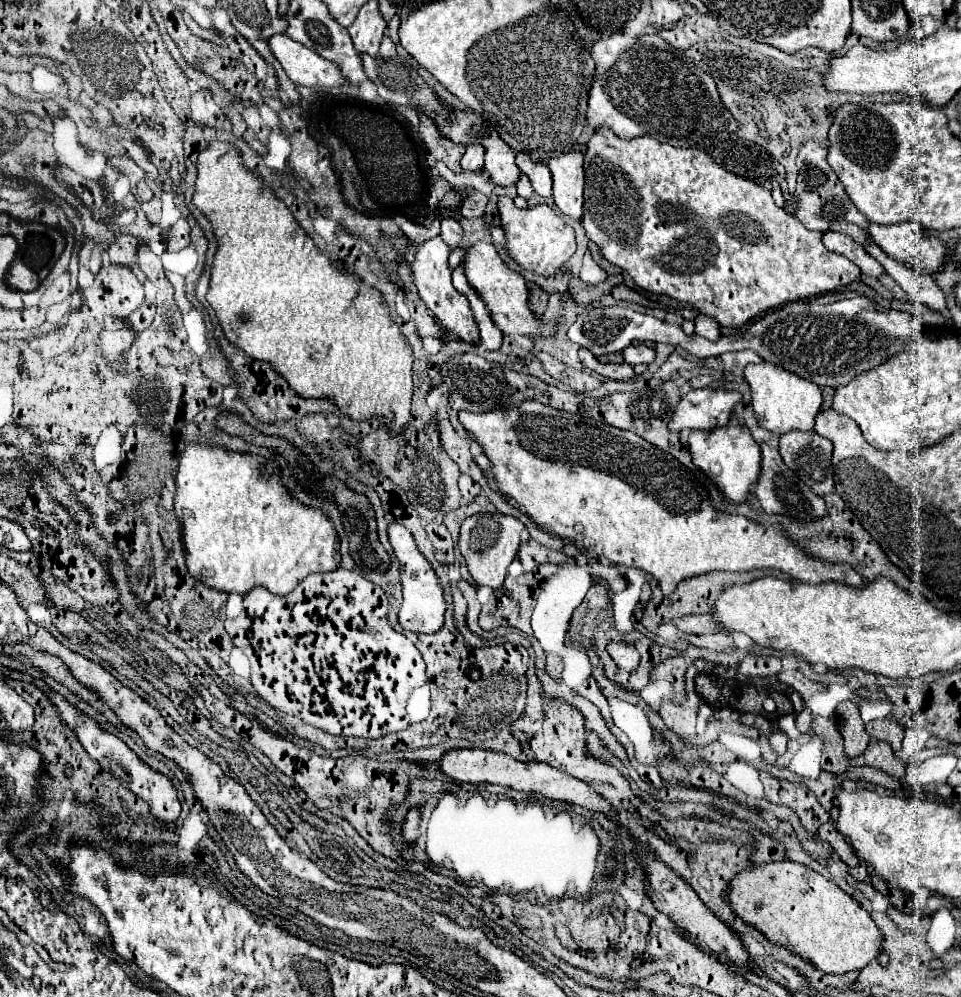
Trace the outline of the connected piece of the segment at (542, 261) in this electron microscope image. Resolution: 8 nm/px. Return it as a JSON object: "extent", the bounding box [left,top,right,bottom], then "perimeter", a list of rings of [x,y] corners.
{"extent":[499,197,575,277],"perimeter":[[[499,197],[501,227],[507,237],[507,253],[527,271],[543,277],[553,277],[575,253],[575,231],[549,205],[541,203],[527,209],[517,209],[511,197]]]}

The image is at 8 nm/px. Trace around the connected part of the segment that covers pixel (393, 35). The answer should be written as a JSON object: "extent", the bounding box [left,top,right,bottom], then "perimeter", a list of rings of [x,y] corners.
{"extent":[387,14,404,53],"perimeter":[[[396,14],[388,23],[387,29],[389,37],[394,41],[394,43],[397,45],[397,52],[399,53],[399,50],[404,50],[402,47],[399,46],[399,28],[401,21],[400,14]]]}

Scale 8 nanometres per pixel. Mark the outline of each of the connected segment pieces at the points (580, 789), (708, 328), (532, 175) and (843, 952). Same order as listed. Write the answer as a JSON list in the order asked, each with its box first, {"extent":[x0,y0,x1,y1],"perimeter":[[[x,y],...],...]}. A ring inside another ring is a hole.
[{"extent":[437,749,615,819],"perimeter":[[[449,749],[441,755],[437,765],[439,765],[439,773],[443,773],[445,777],[449,777],[453,781],[495,783],[495,785],[511,787],[511,789],[523,791],[523,793],[541,793],[547,799],[559,799],[559,801],[575,803],[575,805],[581,805],[581,807],[587,807],[593,811],[601,811],[607,817],[615,819],[611,805],[601,795],[593,793],[593,789],[589,789],[589,785],[585,785],[583,781],[579,781],[567,773],[553,769],[547,763],[517,761],[505,753],[495,753],[495,751],[485,751],[485,749]]]},{"extent":[695,313,721,339],"perimeter":[[[699,313],[697,319],[695,319],[695,333],[707,337],[707,339],[717,339],[721,337],[721,325],[717,323],[717,319],[705,315],[705,313]]]},{"extent":[517,153,551,197],"perimeter":[[[517,153],[517,167],[531,179],[533,189],[541,197],[551,197],[551,173],[547,163],[533,161],[529,153]]]},{"extent":[727,859,883,975],"perimeter":[[[789,859],[779,863],[767,863],[751,867],[731,881],[727,901],[733,905],[735,913],[747,923],[765,933],[773,943],[781,943],[793,953],[801,955],[805,961],[813,963],[823,973],[843,975],[853,969],[863,969],[869,961],[873,961],[883,951],[883,933],[871,919],[871,915],[841,887],[827,881],[823,875],[813,869],[793,863]]]}]

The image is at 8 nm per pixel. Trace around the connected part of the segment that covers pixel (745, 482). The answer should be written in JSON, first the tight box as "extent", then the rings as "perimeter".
{"extent":[687,423,761,503],"perimeter":[[[731,423],[711,431],[693,429],[689,433],[687,449],[693,457],[693,463],[719,485],[719,489],[729,501],[735,501],[735,503],[745,501],[747,491],[755,485],[759,477],[761,453],[759,453],[759,445],[755,443],[755,439],[751,437],[749,429],[743,423]]]}

